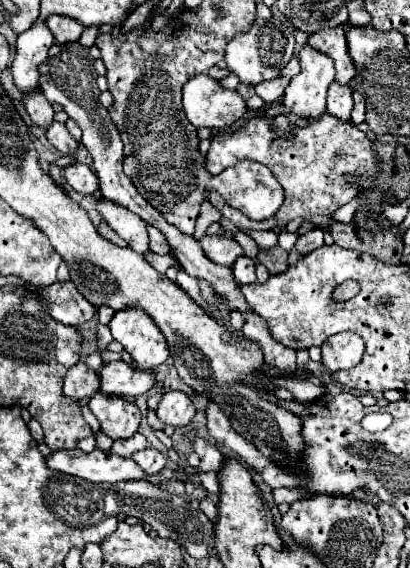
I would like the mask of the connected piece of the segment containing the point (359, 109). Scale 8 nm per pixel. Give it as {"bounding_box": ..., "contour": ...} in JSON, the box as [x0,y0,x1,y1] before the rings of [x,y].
{"bounding_box":[351,91,365,125],"contour":[[[357,91],[353,93],[353,99],[355,99],[355,107],[351,111],[351,121],[355,125],[359,125],[359,123],[365,121],[365,101],[363,101],[363,95],[357,93]]]}

